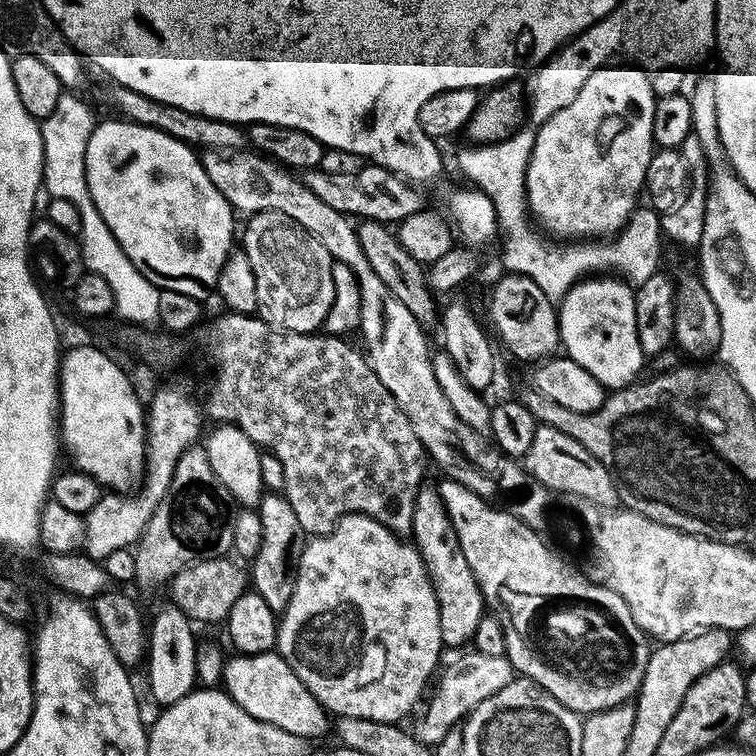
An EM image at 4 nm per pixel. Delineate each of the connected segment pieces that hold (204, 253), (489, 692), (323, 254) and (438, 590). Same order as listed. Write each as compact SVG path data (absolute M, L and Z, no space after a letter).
M123 118L115 119L101 119L97 123L95 130L90 134L90 142L86 142L84 169L88 172L88 189L90 190L90 198L98 210L98 214L102 214L102 222L106 222L106 226L110 226L110 230L118 242L118 246L122 246L126 258L130 258L130 262L134 262L134 266L138 271L155 288L178 290L178 294L190 294L190 298L201 302L207 301L207 296L209 295L211 297L215 293L218 274L222 274L222 266L226 262L226 258L234 251L232 235L235 232L237 235L238 232L238 224L236 228L235 222L232 221L234 209L228 204L226 198L219 193L217 186L214 186L211 182L209 175L206 174L206 170L203 169L203 162L198 155L197 149L193 148L192 145L184 144L178 138L174 138L157 128L151 128L145 124L135 124L132 120Z
M468 651L460 654L465 656L458 657L445 672L443 669L439 673L440 689L437 690L432 705L416 720L414 735L423 744L434 746L442 742L449 730L457 727L468 713L473 712L482 702L486 702L486 698L498 694L498 690L502 690L502 686L506 686L514 678L514 669L507 656L490 658L490 654Z
M257 212L247 217L248 225L243 225L244 244L242 250L254 266L254 278L258 282L258 315L270 327L286 332L315 333L321 327L334 302L334 278L332 277L332 255L318 242L318 238L308 233L296 221L278 212Z
M425 483L418 490L414 502L410 540L420 552L422 562L432 580L432 589L438 602L441 645L445 649L460 647L463 649L471 645L474 630L478 630L478 622L482 622L482 618L486 615L484 595L474 578L474 570L470 570L470 562L466 562L466 554L462 554L458 534L450 522L450 514L446 514L446 506L435 483Z

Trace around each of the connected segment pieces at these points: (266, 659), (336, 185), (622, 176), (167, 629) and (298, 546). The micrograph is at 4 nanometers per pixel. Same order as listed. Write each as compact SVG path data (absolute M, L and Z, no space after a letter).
M273 650L253 656L236 654L233 657L233 660L231 657L224 665L222 688L229 698L242 706L242 710L246 710L246 714L256 720L270 722L295 736L313 738L312 736L324 736L327 732L329 735L329 713L316 701L314 694L310 694L310 690L302 686L302 678L298 678L298 674L290 670L279 652Z
M371 162L365 163L364 168L354 174L326 174L326 170L320 167L309 168L303 173L302 181L315 197L349 218L378 220L381 224L392 226L422 208L420 196L416 193L419 191L413 185Z
M639 66L594 70L586 78L578 98L570 106L558 110L554 118L536 128L536 141L524 179L524 192L531 219L541 224L560 242L580 242L585 238L612 238L617 235L638 207L636 195L641 195L654 153L652 127L657 96L652 89L652 77Z
M167 606L156 617L150 620L150 635L148 637L148 654L146 669L148 668L148 688L160 706L167 706L178 702L178 698L186 698L197 687L196 653L198 643L192 633L193 621L175 606Z
M265 494L260 499L258 511L262 526L262 542L256 559L250 564L250 584L266 601L266 606L270 606L270 610L279 614L286 610L286 606L290 606L290 598L294 594L296 568L302 558L306 533L302 522L298 522L298 514L294 514L288 497L283 494Z

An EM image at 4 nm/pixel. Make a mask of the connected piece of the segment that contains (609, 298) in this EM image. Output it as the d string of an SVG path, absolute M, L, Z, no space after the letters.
M608 274L585 278L558 304L563 351L569 360L590 370L590 374L608 390L627 388L641 375L640 368L642 372L646 364L636 329L636 293L631 284L612 278Z

